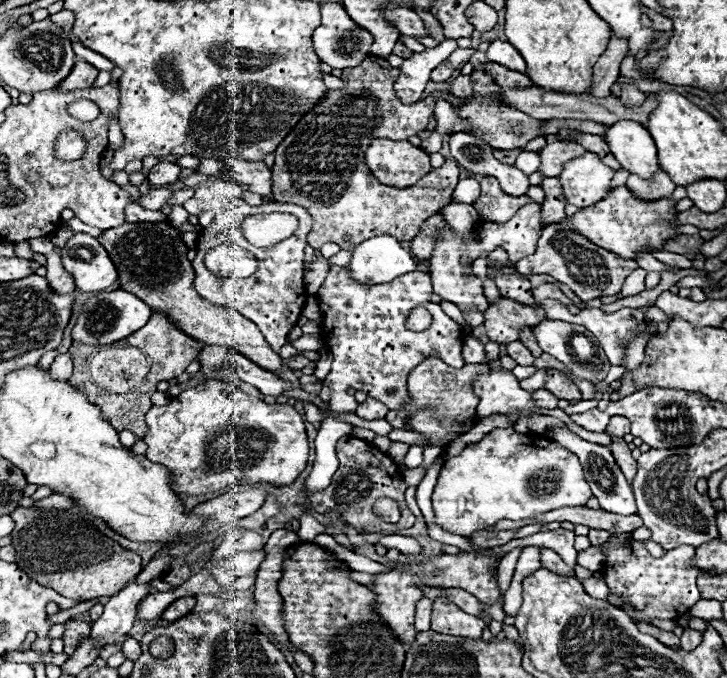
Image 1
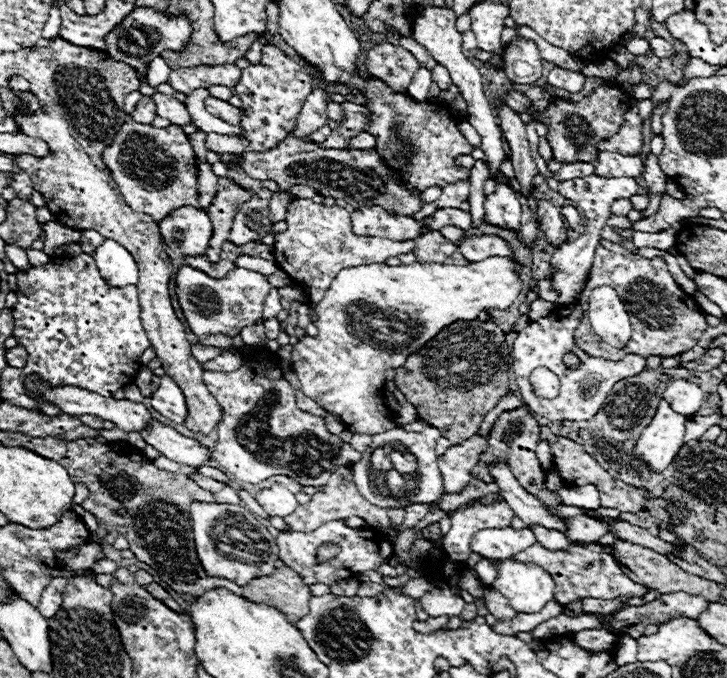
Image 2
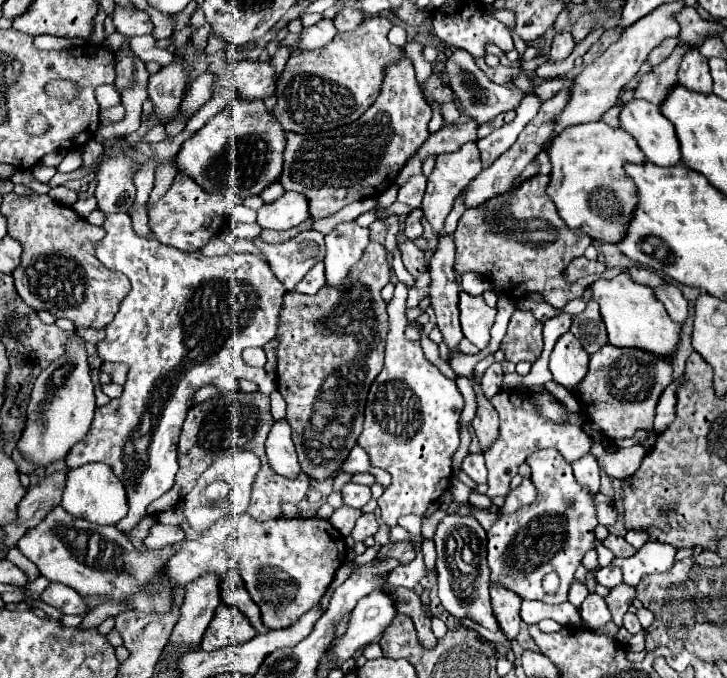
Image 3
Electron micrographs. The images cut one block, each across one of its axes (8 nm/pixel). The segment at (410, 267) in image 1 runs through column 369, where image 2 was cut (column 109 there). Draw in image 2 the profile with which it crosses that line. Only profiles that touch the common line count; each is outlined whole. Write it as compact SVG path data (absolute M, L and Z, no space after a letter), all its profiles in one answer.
M106 240L92 254L96 266L100 268L100 276L108 280L112 286L136 286L138 284L138 264L132 254L116 244L114 240Z

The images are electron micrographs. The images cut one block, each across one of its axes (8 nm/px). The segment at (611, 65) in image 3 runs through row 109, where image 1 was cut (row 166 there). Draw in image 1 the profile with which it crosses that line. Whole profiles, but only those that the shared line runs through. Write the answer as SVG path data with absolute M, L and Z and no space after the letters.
M586 152L576 160L570 160L558 178L568 202L578 208L588 208L608 194L614 170L594 152Z

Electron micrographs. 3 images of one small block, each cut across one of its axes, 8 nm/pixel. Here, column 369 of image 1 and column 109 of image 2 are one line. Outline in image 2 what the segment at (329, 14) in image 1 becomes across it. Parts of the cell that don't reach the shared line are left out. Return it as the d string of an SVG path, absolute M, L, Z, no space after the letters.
M134 8L110 34L106 34L104 42L108 46L108 54L116 62L128 64L136 70L138 80L144 80L150 68L150 60L160 56L164 50L182 52L192 36L192 24L186 14L182 16L168 16L166 12L158 12L156 8Z

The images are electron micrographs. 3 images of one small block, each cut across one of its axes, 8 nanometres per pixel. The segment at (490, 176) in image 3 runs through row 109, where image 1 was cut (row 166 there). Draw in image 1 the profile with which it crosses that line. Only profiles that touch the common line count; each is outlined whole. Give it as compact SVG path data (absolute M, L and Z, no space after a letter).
M552 142L546 144L538 154L542 158L540 164L540 172L544 176L558 176L558 172L562 172L564 164L568 160L574 160L578 156L582 156L586 150L582 146L578 146L576 142Z

